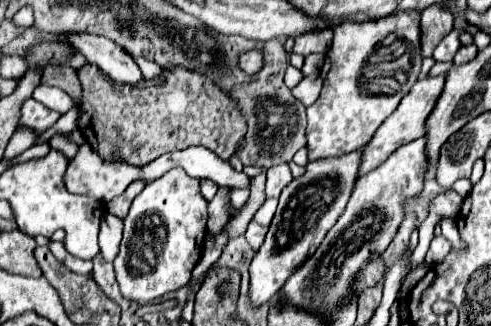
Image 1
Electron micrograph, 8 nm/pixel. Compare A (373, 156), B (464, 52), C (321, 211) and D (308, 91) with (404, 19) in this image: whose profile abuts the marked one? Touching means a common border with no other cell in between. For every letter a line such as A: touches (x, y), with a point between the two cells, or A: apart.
A: touches (389, 115)
B: apart
C: touches (335, 156)
D: touches (320, 90)

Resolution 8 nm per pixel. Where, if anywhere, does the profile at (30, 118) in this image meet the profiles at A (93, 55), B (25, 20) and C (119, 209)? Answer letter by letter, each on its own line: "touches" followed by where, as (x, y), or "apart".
A: apart
B: apart
C: apart

